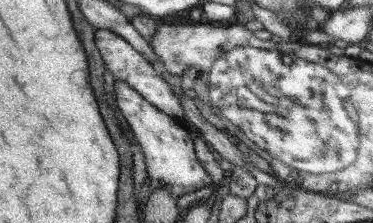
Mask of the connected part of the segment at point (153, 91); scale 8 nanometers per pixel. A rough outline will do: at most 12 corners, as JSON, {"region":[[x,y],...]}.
{"region":[[94,31],[105,68],[156,109],[183,121],[182,101],[136,48]]}

